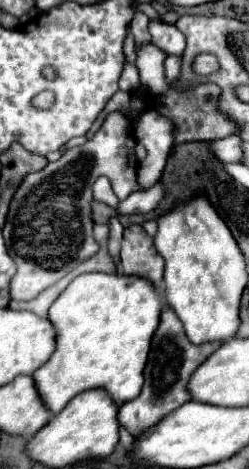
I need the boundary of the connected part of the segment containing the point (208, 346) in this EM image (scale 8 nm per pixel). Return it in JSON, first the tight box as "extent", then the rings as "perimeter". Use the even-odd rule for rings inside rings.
{"extent":[119,306,221,436],"perimeter":[[[165,306],[161,310],[161,322],[153,334],[151,340],[151,352],[149,352],[149,360],[145,366],[145,384],[141,394],[131,400],[125,402],[119,408],[119,422],[135,436],[139,434],[139,430],[145,430],[145,426],[151,426],[155,422],[159,422],[159,418],[167,416],[171,410],[179,408],[183,402],[189,400],[185,386],[193,374],[193,370],[205,362],[217,348],[221,346],[221,342],[203,342],[203,344],[193,344],[187,334],[185,328],[181,324],[181,320],[177,318],[177,314]]]}

